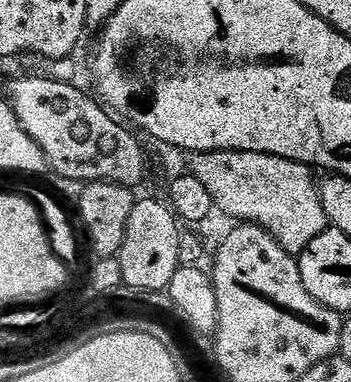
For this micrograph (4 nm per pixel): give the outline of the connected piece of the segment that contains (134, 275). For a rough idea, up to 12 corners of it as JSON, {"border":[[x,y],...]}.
{"border":[[138,198],[122,281],[161,291],[175,277],[183,227],[168,202]]}

